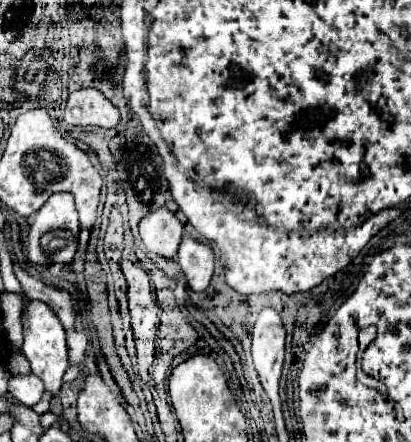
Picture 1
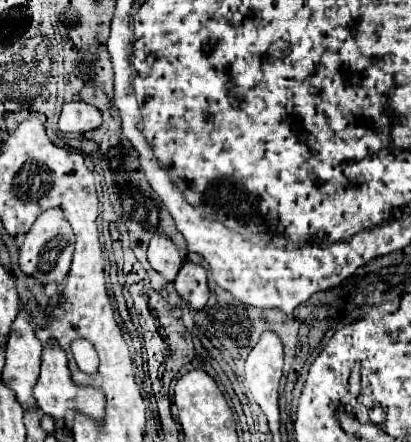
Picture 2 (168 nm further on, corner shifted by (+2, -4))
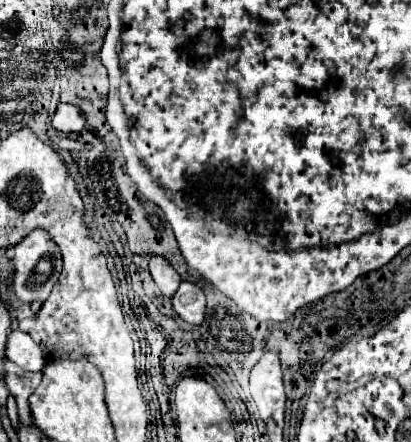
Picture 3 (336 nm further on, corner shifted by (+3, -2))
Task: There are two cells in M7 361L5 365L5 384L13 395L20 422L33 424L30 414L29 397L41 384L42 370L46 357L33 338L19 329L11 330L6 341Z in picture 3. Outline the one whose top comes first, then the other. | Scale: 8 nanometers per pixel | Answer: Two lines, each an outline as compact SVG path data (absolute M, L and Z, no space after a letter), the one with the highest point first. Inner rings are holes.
M19 329L11 330L6 341L8 361L21 369L37 372L46 365L46 357L33 338Z
M8 360L4 369L6 375L4 382L9 389L9 394L13 395L16 401L20 422L34 425L28 399L35 392L35 388L41 384L42 371L27 371Z

